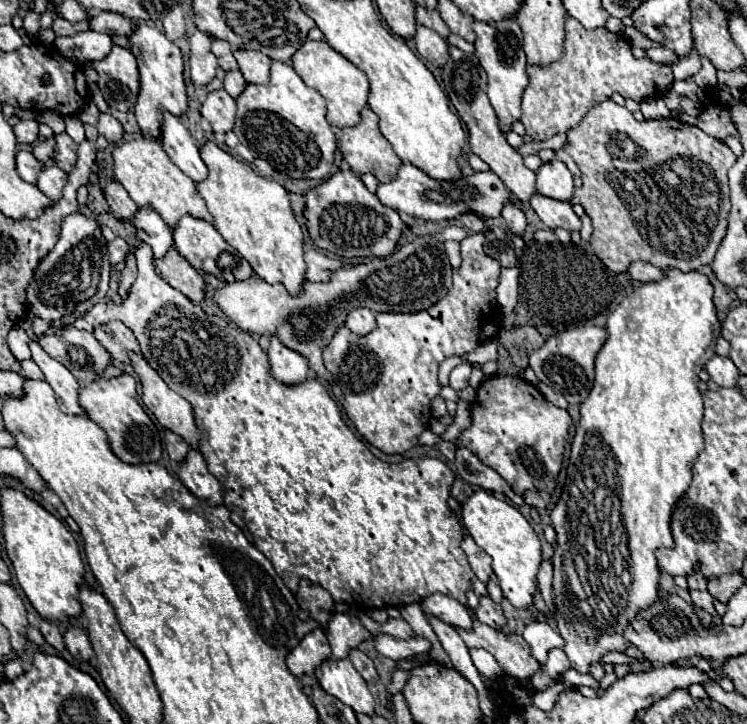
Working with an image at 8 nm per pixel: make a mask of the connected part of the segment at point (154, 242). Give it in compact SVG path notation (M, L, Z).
M138 208L130 224L136 228L136 238L148 244L156 258L164 256L168 248L174 244L170 226L160 218L160 214L152 208Z

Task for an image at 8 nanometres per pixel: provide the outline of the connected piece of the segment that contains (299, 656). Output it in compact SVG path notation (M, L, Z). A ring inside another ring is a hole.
M314 628L312 632L308 632L300 644L288 654L286 664L290 668L290 672L294 676L302 676L302 674L314 674L314 670L326 660L330 658L330 646L326 640L326 634L322 628Z

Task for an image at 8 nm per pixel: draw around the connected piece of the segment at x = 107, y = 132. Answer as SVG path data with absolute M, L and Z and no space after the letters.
M108 112L100 114L100 120L98 120L98 132L100 132L102 136L106 136L108 142L114 142L114 144L120 142L122 136L124 136L122 124L120 124L114 116L110 116Z

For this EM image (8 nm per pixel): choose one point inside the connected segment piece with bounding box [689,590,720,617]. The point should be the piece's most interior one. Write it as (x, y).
(701, 599)

